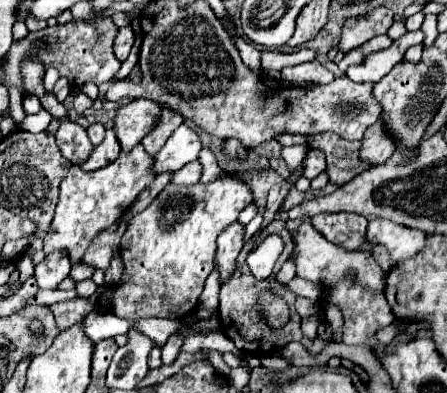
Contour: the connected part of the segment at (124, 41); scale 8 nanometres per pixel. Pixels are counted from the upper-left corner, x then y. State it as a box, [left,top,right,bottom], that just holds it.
[114,27,134,61]

